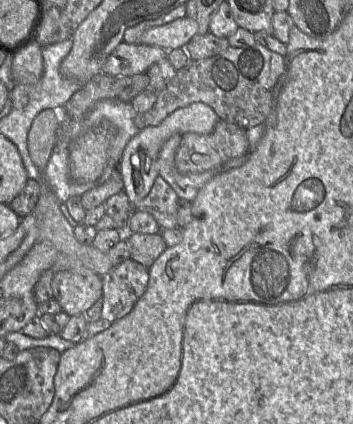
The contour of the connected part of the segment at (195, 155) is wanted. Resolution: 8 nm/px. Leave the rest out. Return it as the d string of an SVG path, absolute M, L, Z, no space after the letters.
M220 119L209 134L188 132L181 135L181 142L174 158L174 166L184 175L202 173L242 156L247 150L246 130Z

